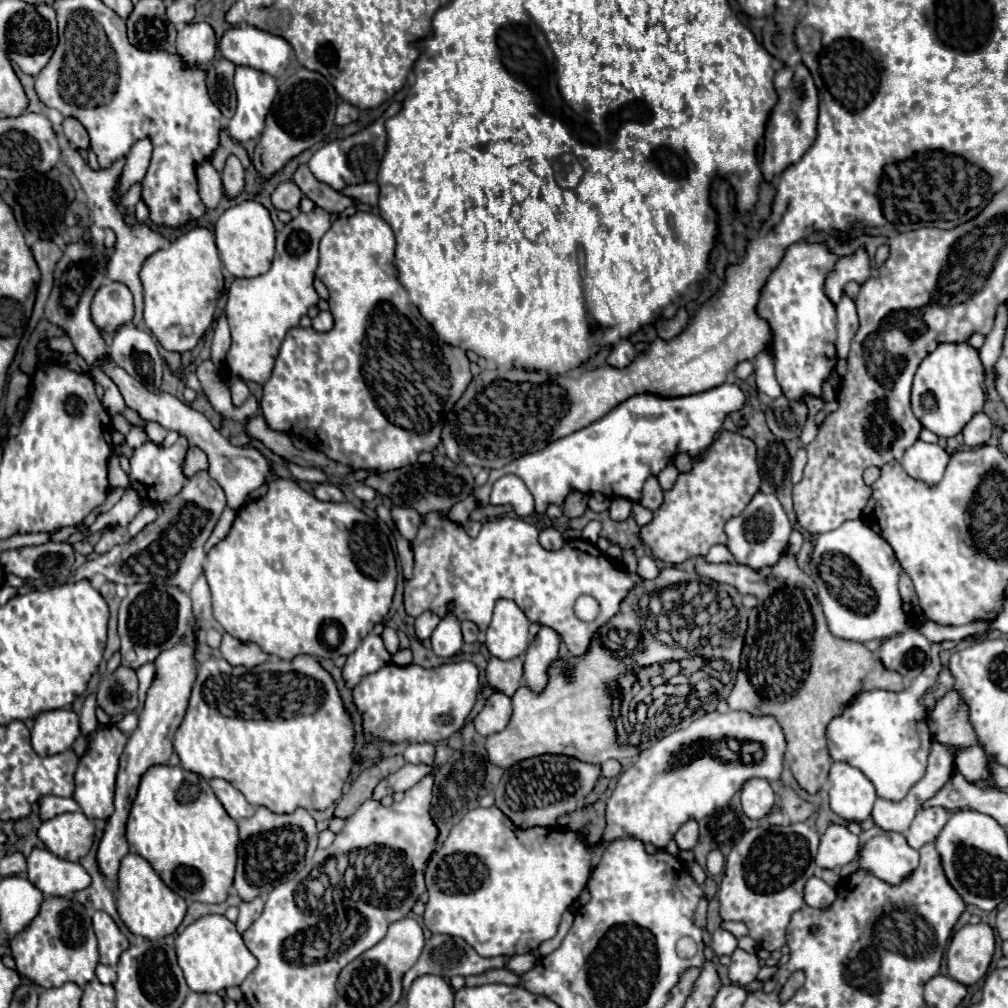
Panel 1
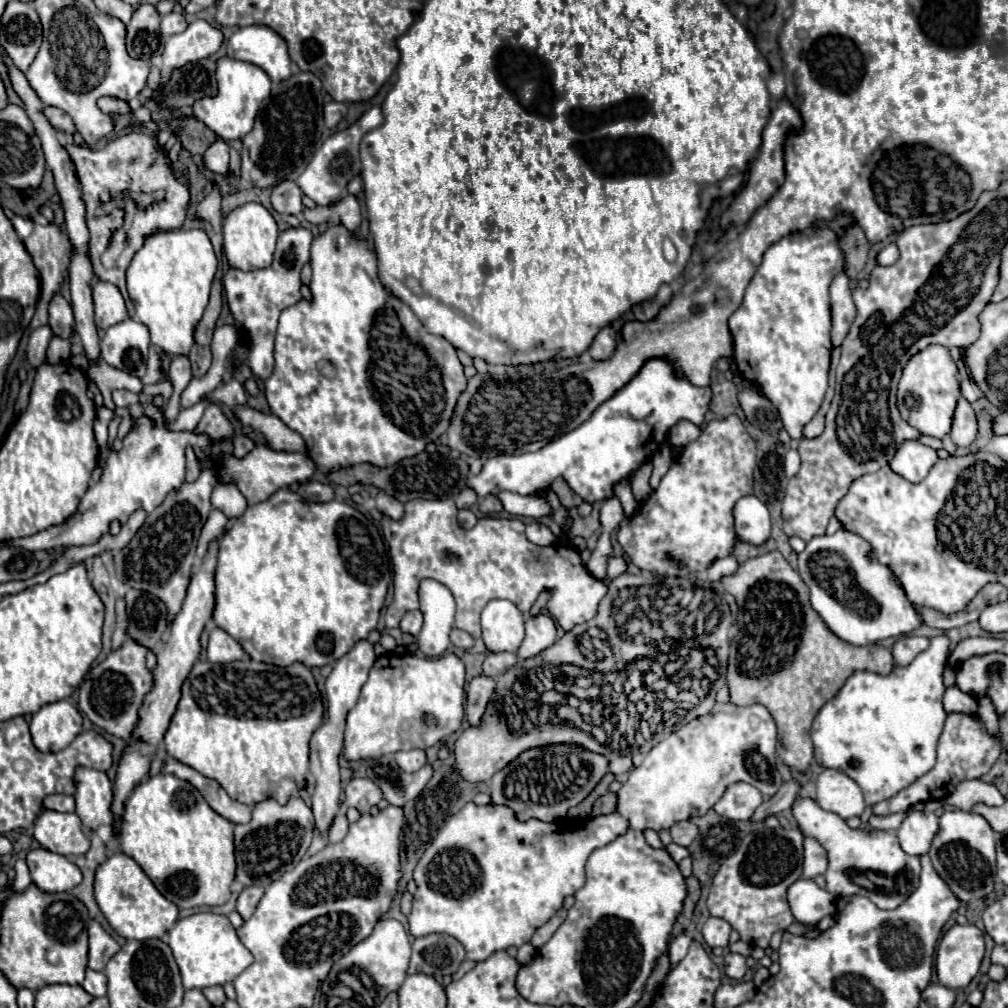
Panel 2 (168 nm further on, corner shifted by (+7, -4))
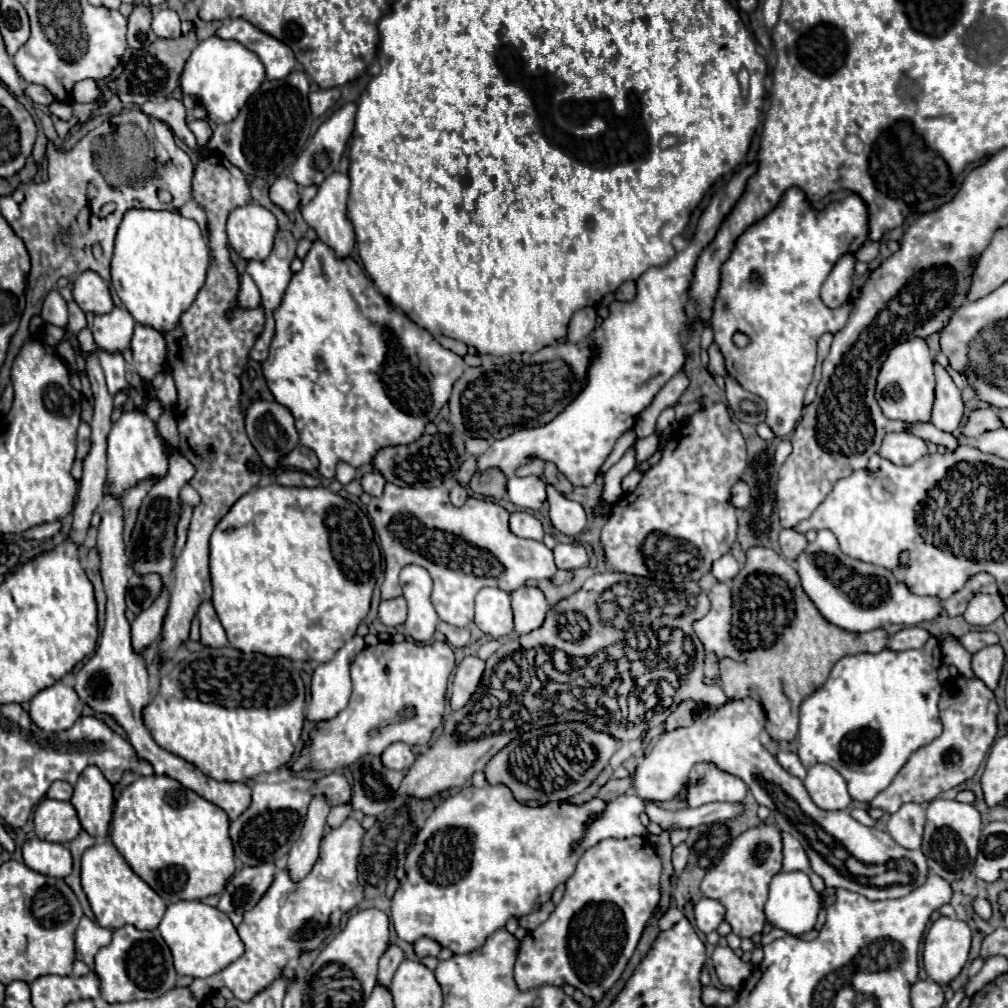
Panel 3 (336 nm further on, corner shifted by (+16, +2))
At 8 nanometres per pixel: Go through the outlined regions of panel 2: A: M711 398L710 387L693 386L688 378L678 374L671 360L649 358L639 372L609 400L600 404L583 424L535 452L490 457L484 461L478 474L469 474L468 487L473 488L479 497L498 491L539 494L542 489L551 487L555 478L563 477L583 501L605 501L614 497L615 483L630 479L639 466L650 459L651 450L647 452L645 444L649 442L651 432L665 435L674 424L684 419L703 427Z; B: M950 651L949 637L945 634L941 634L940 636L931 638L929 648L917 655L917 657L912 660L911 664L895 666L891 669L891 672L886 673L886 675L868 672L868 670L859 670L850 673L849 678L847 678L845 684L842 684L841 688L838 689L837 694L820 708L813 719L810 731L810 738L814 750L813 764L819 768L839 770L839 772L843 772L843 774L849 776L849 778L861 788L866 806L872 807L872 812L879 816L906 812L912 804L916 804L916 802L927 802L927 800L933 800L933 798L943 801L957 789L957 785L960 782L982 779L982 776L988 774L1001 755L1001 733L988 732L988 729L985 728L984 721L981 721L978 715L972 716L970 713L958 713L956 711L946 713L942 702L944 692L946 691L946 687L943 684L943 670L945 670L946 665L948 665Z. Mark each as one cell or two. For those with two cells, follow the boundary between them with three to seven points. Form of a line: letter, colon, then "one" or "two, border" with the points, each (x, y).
A: one
B: two, border (947, 713), (937, 740), (932, 766), (892, 796), (872, 807)

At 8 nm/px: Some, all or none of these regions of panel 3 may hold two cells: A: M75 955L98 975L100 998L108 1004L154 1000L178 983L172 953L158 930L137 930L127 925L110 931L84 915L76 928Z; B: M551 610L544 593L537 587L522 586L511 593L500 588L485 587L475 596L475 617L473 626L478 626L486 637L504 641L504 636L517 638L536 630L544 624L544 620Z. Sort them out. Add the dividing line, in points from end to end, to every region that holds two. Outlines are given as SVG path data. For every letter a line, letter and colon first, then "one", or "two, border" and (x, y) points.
A: two, border (112, 931), (110, 940), (95, 954), (92, 969)
B: two, border (510, 593), (512, 614), (513, 635)

